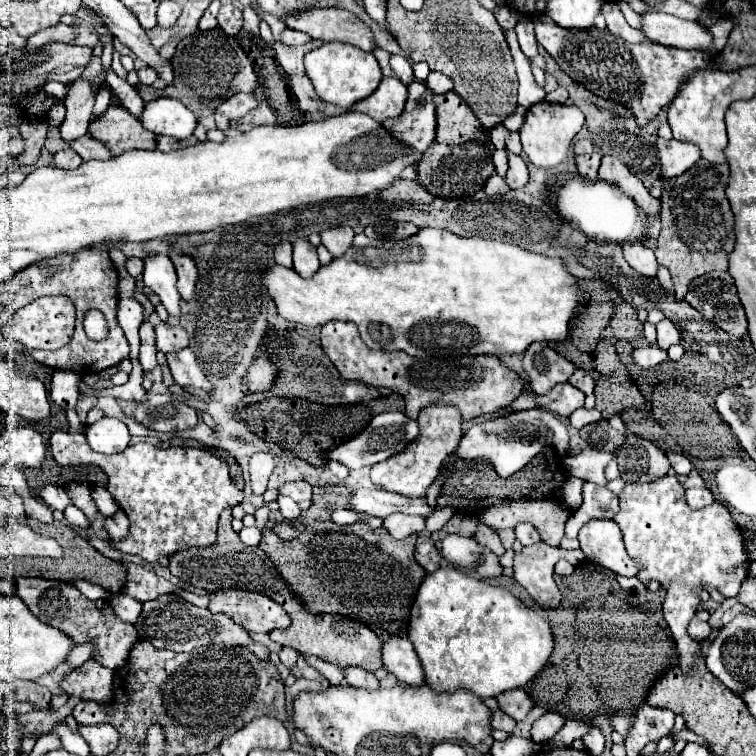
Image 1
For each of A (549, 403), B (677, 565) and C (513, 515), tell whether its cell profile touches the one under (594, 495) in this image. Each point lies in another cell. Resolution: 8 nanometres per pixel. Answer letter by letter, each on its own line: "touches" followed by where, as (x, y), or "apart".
A: apart
B: touches (618, 507)
C: touches (566, 523)

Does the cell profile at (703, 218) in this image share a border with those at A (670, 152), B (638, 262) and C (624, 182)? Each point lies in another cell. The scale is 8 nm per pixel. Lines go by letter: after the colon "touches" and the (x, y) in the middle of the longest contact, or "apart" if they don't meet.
A: touches (681, 172)
B: touches (656, 258)
C: touches (660, 207)

